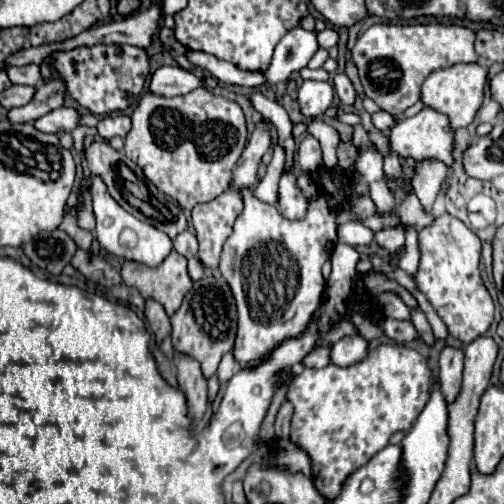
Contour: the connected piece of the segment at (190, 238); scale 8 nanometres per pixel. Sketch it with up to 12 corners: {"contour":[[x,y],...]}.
{"contour":[[185,230],[173,240],[183,256],[197,256],[197,236]]}

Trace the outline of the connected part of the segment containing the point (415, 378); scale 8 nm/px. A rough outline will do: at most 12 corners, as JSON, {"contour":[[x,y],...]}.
{"contour":[[381,344],[305,368],[287,390],[291,442],[333,500],[409,431],[427,358]]}

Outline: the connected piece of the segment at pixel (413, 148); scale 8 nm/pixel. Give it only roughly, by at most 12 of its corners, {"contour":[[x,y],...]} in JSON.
{"contour":[[435,108],[391,128],[401,158],[453,166],[455,132]]}

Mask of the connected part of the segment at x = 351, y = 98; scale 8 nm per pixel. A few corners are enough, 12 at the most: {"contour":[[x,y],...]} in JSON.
{"contour":[[337,72],[333,84],[341,104],[355,102],[355,88],[345,72]]}

